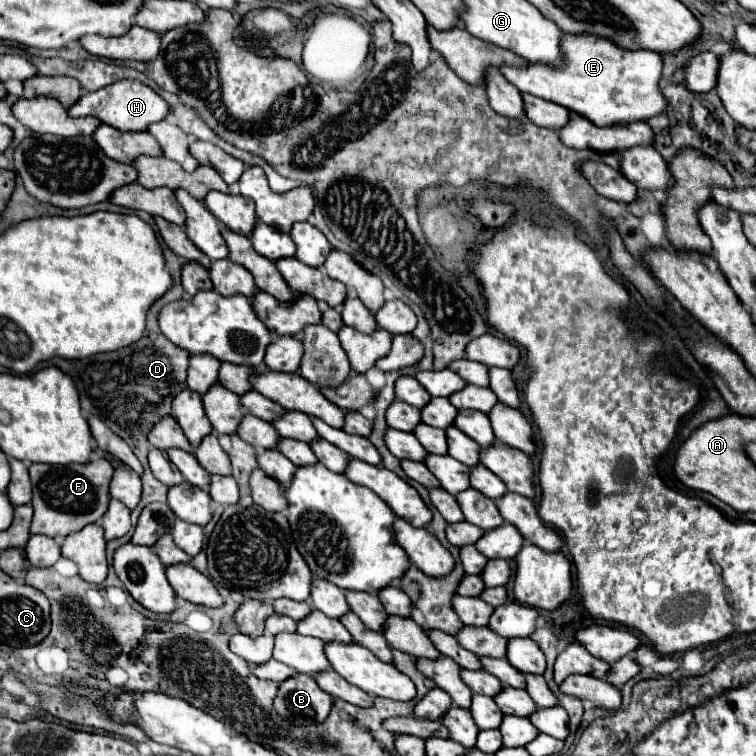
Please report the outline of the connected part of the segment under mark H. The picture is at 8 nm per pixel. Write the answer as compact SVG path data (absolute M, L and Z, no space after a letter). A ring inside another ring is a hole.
M120 80L118 84L110 84L110 88L102 88L98 92L90 92L88 96L82 96L78 104L68 108L68 112L70 116L98 116L104 124L110 124L120 132L146 132L150 124L160 122L170 114L170 106L144 82Z

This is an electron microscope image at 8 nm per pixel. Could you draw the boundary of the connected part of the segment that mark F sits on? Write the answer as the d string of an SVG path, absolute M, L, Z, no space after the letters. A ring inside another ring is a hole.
M92 460L90 464L68 464L66 468L56 466L56 478L54 478L54 466L32 464L30 478L34 484L34 496L32 496L34 520L30 532L44 534L50 538L56 536L66 538L82 530L86 524L98 522L108 510L108 502L110 502L108 488L112 474L114 468L108 460Z

